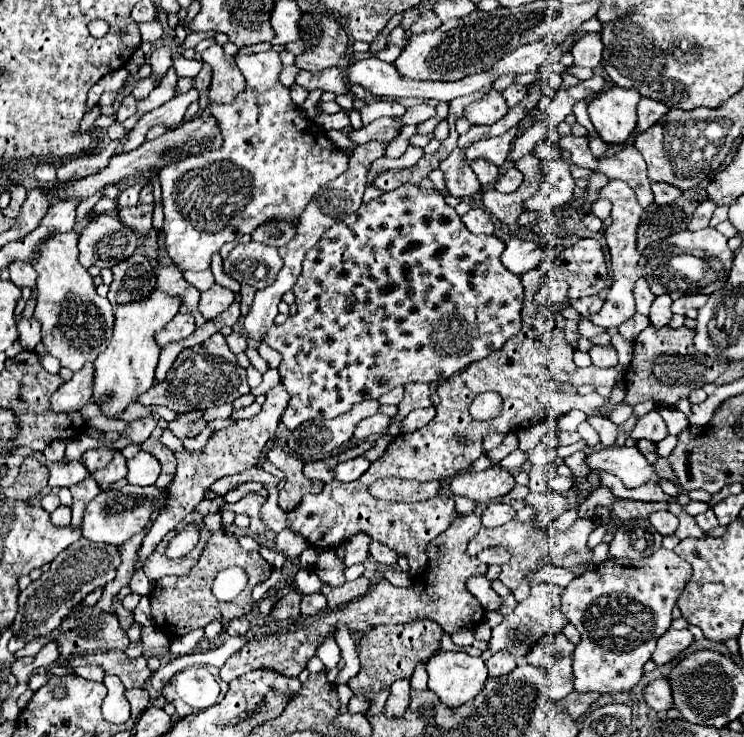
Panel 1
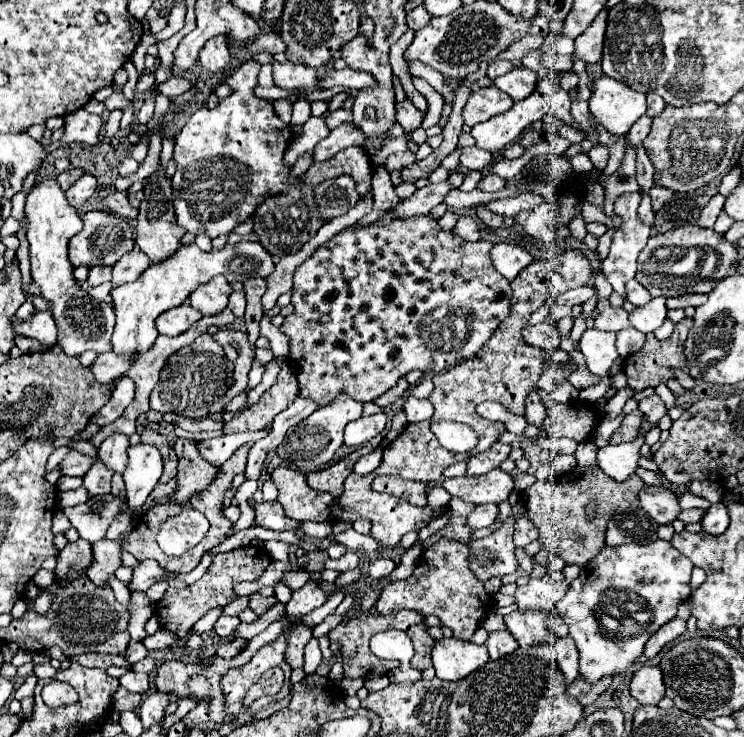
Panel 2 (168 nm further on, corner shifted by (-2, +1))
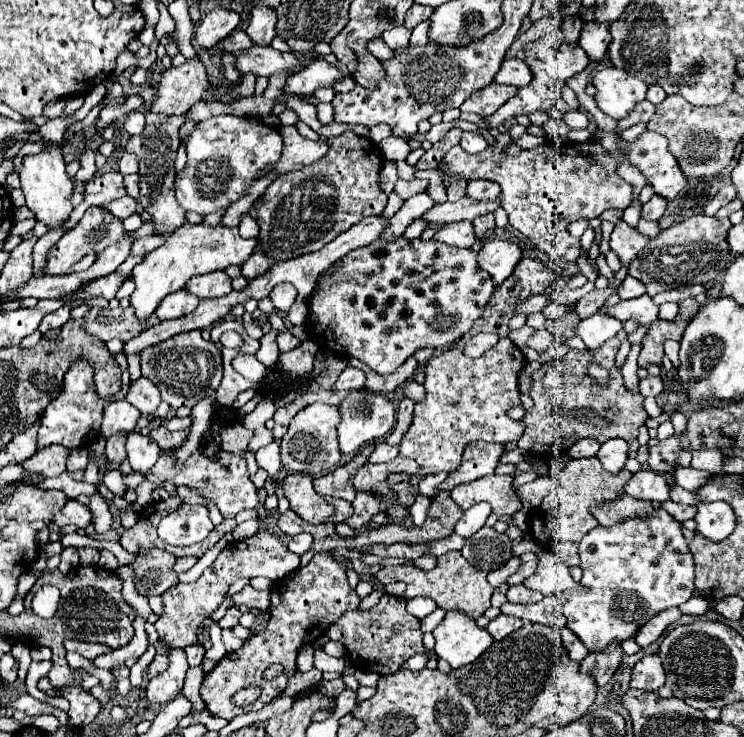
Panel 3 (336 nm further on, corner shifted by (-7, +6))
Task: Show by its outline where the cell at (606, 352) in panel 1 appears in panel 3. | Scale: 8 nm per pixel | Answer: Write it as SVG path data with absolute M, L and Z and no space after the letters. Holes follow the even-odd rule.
M599 312L591 318L585 318L577 326L577 336L585 342L589 350L601 348L607 340L615 338L623 330L623 324L611 316L601 316Z

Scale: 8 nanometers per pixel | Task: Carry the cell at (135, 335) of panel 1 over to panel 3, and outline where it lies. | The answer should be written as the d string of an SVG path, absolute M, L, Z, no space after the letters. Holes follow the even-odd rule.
M185 224L177 228L173 234L167 236L167 242L147 254L143 262L139 262L133 268L133 282L135 282L135 292L131 294L131 306L135 310L135 318L139 322L147 322L149 316L157 310L159 302L177 292L183 290L187 280L205 272L215 272L215 270L225 270L227 266L243 266L249 256L253 254L257 246L255 238L241 238L239 230L227 230L227 228L207 228L205 224Z

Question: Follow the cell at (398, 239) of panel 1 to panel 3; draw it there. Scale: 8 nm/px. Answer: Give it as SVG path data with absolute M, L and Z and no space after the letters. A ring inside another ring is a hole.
M399 236L393 242L377 240L351 250L333 264L333 272L319 278L319 284L309 296L307 334L315 342L321 342L321 350L343 358L355 356L373 372L387 376L421 348L447 350L461 340L473 328L475 320L483 316L495 288L489 272L479 266L479 252L473 248L451 248L435 238L407 240Z

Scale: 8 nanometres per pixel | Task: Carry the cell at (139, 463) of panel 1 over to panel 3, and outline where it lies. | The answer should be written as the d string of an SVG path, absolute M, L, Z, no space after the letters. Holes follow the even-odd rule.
M131 432L127 436L127 460L135 472L147 476L157 462L159 452L161 448L149 436L143 436L139 432Z

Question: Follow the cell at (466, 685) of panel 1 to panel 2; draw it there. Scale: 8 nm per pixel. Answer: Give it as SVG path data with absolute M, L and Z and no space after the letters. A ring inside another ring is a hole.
M454 637L436 641L432 649L436 677L444 681L464 679L464 675L480 669L482 663L488 659L490 657L486 645L476 645L472 641L462 641Z

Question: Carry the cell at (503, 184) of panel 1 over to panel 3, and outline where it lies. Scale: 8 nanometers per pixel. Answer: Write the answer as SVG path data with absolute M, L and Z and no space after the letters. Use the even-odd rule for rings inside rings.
M473 180L467 186L467 194L475 200L495 200L501 194L501 188L489 180Z

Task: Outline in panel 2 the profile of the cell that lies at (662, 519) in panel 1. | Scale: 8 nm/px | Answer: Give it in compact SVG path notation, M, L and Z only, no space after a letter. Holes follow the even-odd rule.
M646 485L644 491L638 493L638 501L640 501L640 507L660 525L672 523L680 513L678 497L666 487Z

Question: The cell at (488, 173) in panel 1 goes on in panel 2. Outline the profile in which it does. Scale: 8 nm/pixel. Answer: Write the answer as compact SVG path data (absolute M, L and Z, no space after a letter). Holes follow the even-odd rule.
M462 147L460 151L460 163L468 169L476 169L476 171L484 171L486 167L492 165L492 153L480 147Z

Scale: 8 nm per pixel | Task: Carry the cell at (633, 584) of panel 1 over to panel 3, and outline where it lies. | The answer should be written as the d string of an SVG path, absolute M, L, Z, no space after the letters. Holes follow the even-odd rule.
M657 508L645 520L627 520L611 528L597 526L595 530L583 536L579 544L579 556L583 570L579 588L561 594L561 600L563 600L563 614L567 618L567 628L577 634L577 638L587 646L589 652L605 650L605 646L613 642L621 644L629 638L635 638L637 630L649 618L671 606L681 606L693 596L695 590L693 556L681 534L681 524L675 518L671 518L663 508Z

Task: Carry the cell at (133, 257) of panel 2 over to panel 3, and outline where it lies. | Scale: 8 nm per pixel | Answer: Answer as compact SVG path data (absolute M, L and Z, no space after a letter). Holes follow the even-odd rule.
M147 236L147 238L141 238L141 240L135 240L133 242L133 250L131 250L131 254L133 256L139 256L139 254L149 254L151 250L155 250L157 246L161 246L165 242L165 238L163 236Z

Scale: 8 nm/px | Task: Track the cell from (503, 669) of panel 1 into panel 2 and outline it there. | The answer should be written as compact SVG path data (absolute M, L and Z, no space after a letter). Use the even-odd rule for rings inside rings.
M504 629L504 631L492 631L486 639L486 647L490 651L490 659L500 659L500 657L512 653L518 647L518 643L516 643L516 639L512 639L512 633L508 629Z

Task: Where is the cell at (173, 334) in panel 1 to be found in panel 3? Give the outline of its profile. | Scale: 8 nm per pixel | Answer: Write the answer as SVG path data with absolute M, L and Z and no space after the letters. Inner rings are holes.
M179 290L177 294L169 294L155 310L155 316L159 320L175 320L175 318L183 318L185 314L191 314L197 306L199 298L189 294L187 290Z

